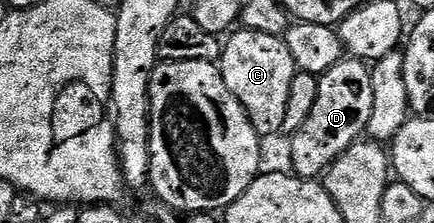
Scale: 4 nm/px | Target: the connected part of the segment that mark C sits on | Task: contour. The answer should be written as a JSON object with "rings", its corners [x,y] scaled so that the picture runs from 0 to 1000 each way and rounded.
{"rings":[[[551,126],[518,170],[507,260],[507,305],[525,408],[553,444],[585,583],[599,605],[641,596],[664,453],[664,408],[680,336],[677,269],[650,166],[592,148]]]}

